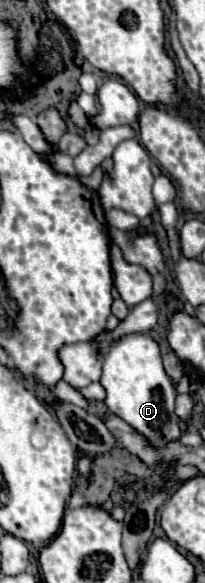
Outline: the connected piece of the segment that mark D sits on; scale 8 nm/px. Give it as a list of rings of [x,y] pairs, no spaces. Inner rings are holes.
[[[128,334],[112,344],[104,358],[100,384],[106,390],[106,408],[128,422],[148,444],[156,450],[164,450],[170,442],[180,442],[180,418],[176,416],[176,390],[168,374],[164,372],[160,348],[148,334]]]

